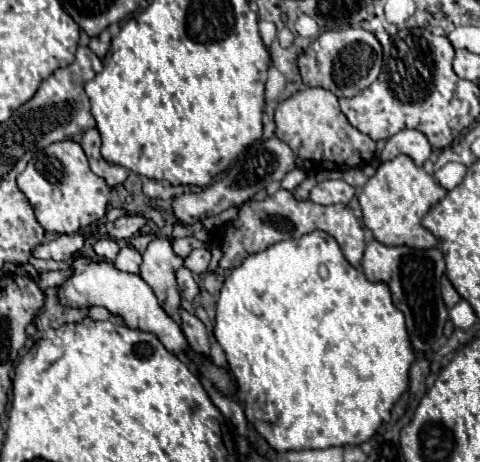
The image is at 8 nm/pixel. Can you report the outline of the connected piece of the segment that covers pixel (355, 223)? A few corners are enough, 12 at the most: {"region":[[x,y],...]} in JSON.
{"region":[[278,190],[226,226],[220,268],[312,230],[360,268],[366,240],[346,204]]}

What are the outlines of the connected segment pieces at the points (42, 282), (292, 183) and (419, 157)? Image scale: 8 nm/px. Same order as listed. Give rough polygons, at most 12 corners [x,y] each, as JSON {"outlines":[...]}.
{"outlines":[[[72,268],[60,272],[42,272],[36,284],[46,290],[72,278]],[[296,168],[284,176],[282,188],[296,188],[304,170]],[[400,130],[380,152],[382,162],[406,154],[422,166],[432,152],[418,130]]]}

